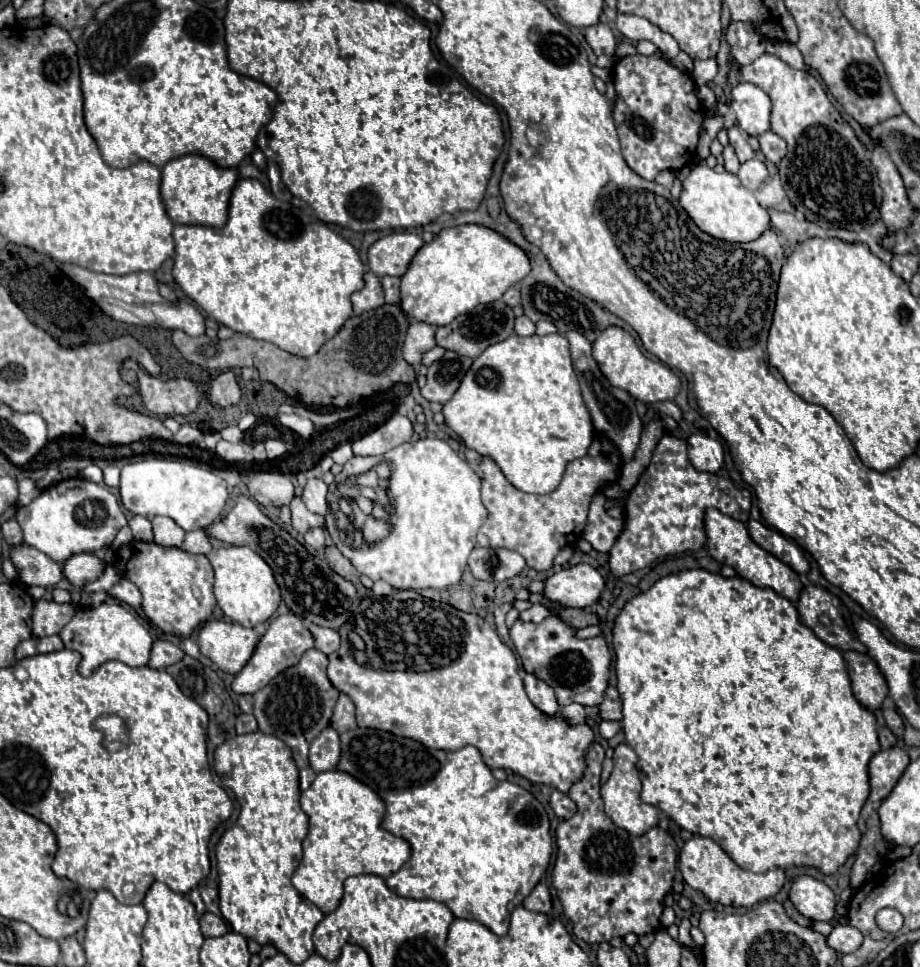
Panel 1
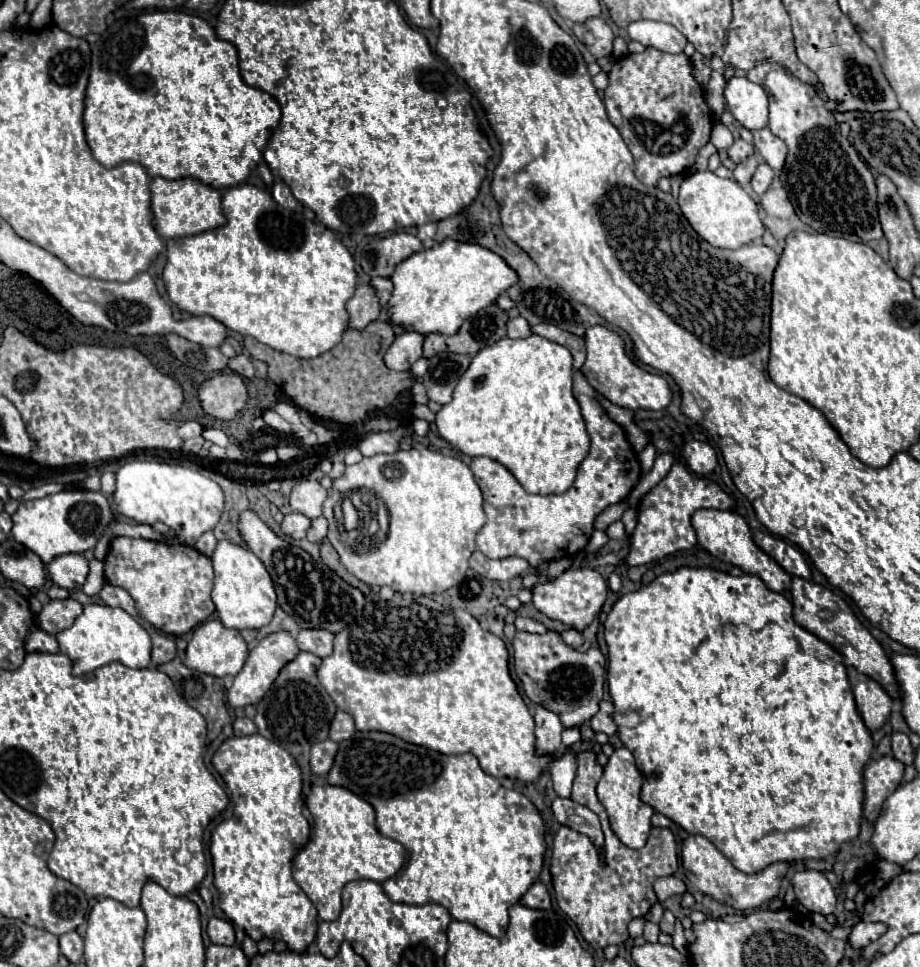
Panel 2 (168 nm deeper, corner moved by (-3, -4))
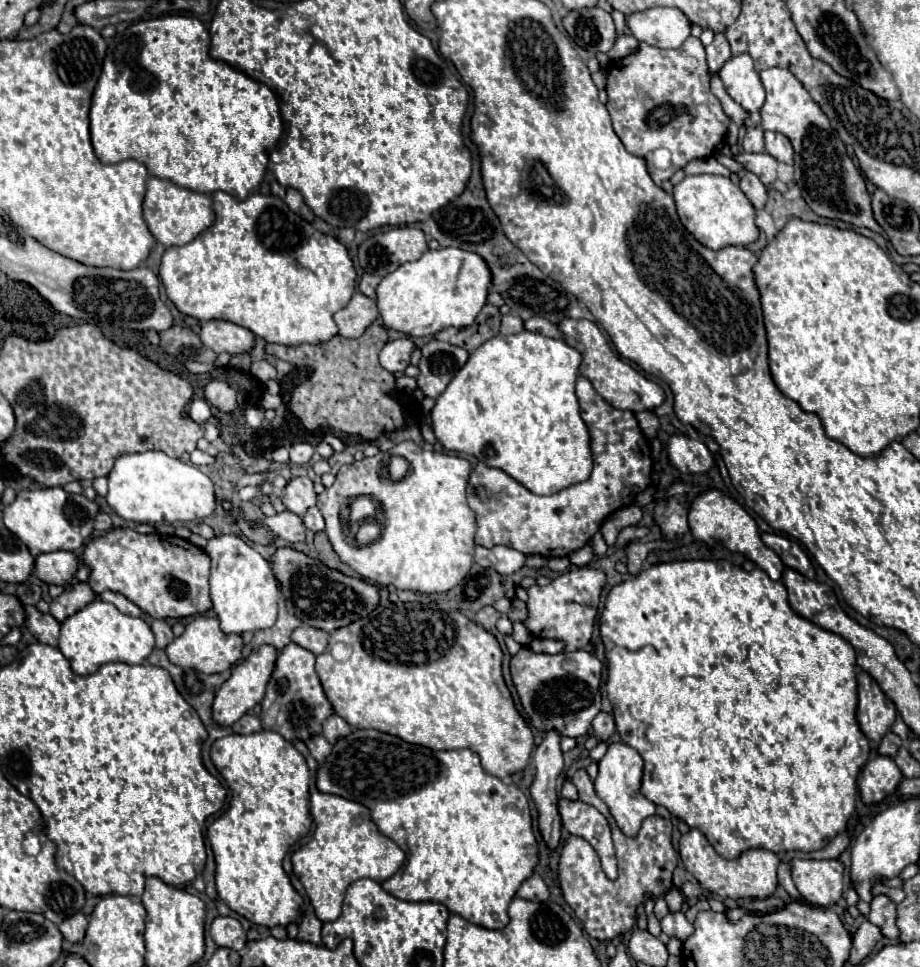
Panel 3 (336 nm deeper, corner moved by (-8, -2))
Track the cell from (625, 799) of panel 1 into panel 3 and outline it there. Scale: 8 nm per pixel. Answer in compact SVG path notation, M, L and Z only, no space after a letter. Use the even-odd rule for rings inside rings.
M614 742L608 746L604 758L598 762L598 776L594 780L594 790L596 794L608 804L610 814L614 816L618 828L626 834L626 836L636 836L640 830L640 824L644 818L652 816L656 810L656 804L652 804L650 800L646 800L640 794L640 782L642 782L642 758L640 754L624 744L624 742Z

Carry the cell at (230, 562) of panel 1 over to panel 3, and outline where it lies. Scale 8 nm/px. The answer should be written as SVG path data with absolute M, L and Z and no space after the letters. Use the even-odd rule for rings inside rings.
M228 534L208 540L204 548L212 560L210 570L210 598L212 610L220 620L220 630L226 634L256 632L270 628L276 622L278 614L278 586L276 576L268 562L242 538Z

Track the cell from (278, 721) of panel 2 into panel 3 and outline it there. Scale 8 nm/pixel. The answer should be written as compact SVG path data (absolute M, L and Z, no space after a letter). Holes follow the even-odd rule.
M286 644L278 658L266 694L262 698L262 728L282 734L286 740L308 740L314 734L322 732L322 722L332 716L332 706L324 696L322 684L314 670L314 654L300 648L298 644Z

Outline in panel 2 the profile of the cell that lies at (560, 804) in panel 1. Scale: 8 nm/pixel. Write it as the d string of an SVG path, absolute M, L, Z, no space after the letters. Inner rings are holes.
M555 798L551 808L553 808L555 818L563 826L569 826L569 828L589 836L597 846L603 844L603 832L601 832L601 826L599 826L599 818L589 808L577 804L569 798Z

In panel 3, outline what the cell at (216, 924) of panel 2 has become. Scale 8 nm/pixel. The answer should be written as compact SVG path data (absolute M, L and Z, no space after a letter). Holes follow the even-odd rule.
M218 916L214 918L212 926L210 926L210 936L218 946L230 948L230 950L244 950L246 946L246 932L242 928L242 924L232 918L232 916Z

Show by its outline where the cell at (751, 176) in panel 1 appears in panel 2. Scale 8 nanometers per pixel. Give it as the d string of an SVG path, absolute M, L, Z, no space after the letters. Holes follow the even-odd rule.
M759 162L757 170L755 170L755 174L753 174L753 180L751 180L753 192L755 192L755 194L763 194L763 192L771 186L773 176L775 176L773 168L771 168L769 164L765 164L765 162Z

